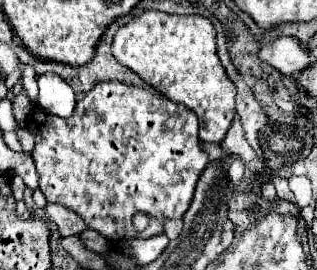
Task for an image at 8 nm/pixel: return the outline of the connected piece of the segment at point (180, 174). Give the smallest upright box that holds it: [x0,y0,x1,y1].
[26,81,208,241]

